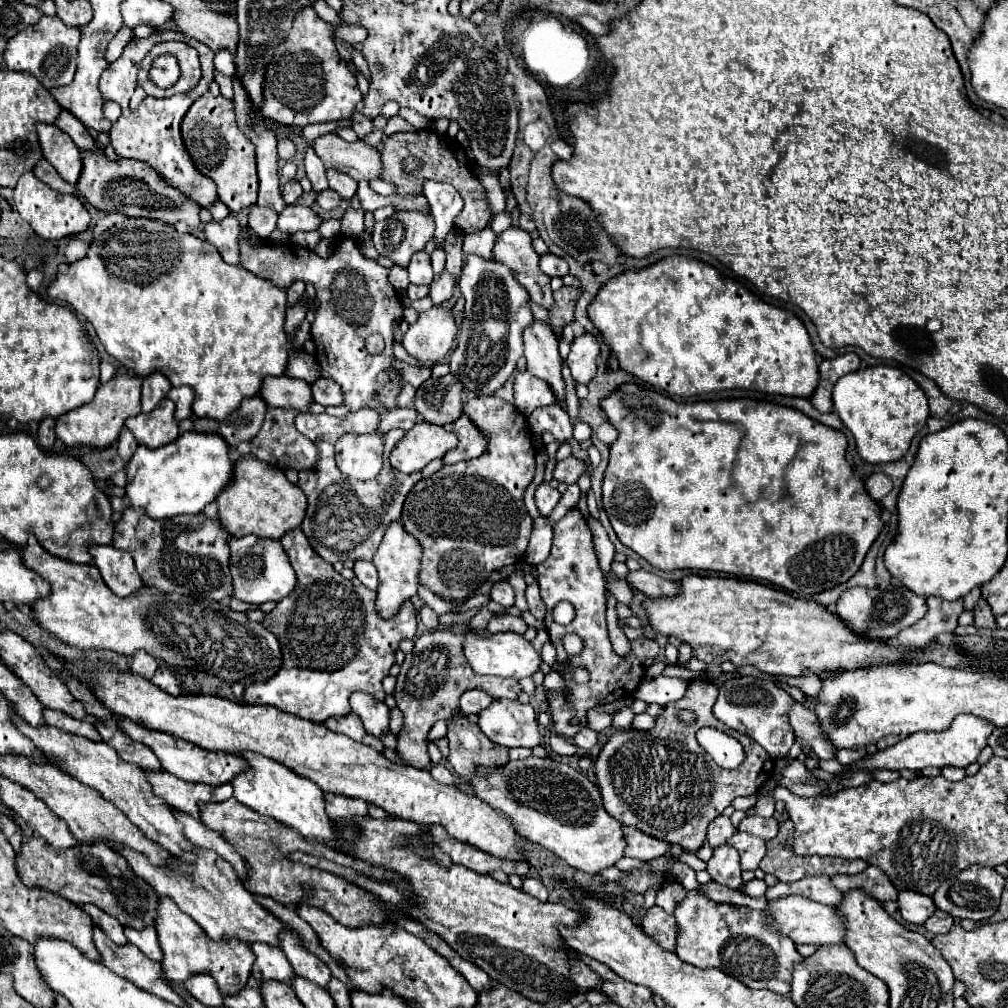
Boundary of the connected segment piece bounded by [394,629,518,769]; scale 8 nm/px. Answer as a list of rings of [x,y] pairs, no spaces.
[[[438,629],[432,633],[426,631],[424,635],[416,637],[408,663],[402,663],[402,671],[400,671],[398,683],[394,687],[396,705],[404,715],[402,731],[396,737],[398,739],[396,753],[404,763],[410,763],[412,767],[426,769],[430,765],[426,739],[428,739],[432,725],[438,721],[438,711],[458,711],[458,697],[464,691],[482,687],[494,699],[498,699],[498,697],[518,699],[514,681],[476,675],[472,671],[472,667],[466,663],[462,643],[464,643],[464,635],[460,635],[460,633],[456,635],[446,629]]]

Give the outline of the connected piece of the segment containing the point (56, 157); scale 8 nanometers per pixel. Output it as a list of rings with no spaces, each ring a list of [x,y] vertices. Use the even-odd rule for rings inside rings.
[[[40,123],[36,129],[44,157],[68,183],[78,183],[82,173],[82,157],[74,141],[56,125]]]

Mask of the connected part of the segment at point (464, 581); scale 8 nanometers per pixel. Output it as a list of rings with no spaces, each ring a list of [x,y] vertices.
[[[474,397],[464,403],[464,413],[482,429],[488,437],[486,451],[470,461],[444,465],[432,477],[420,479],[404,501],[402,525],[422,547],[422,563],[418,579],[434,595],[446,599],[466,599],[474,595],[486,581],[488,575],[504,565],[522,561],[528,539],[532,533],[532,517],[528,515],[522,497],[526,487],[532,483],[536,473],[536,451],[532,447],[532,433],[526,417],[508,401],[498,397]]]

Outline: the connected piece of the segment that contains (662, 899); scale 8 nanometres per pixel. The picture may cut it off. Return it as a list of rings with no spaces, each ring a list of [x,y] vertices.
[[[676,881],[666,883],[666,887],[662,887],[662,889],[658,891],[656,905],[662,907],[666,913],[672,913],[672,911],[676,909],[676,905],[686,897],[686,893],[688,893],[688,891],[686,891],[680,883],[676,883]]]

